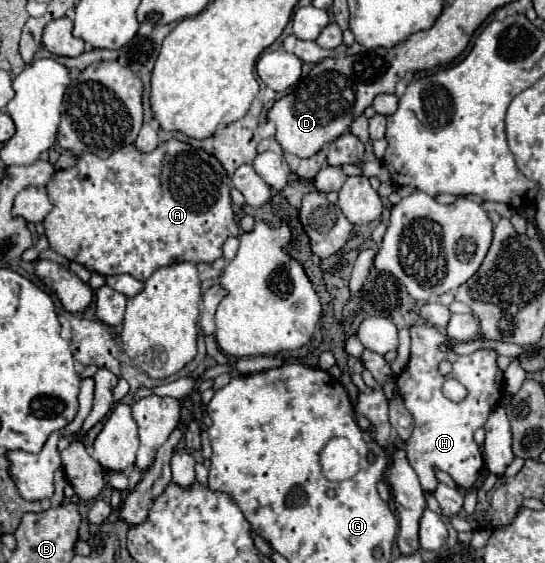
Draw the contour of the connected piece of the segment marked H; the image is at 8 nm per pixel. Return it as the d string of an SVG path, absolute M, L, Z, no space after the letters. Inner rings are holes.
M414 326L410 328L412 336L412 354L406 370L398 376L396 384L400 390L400 396L408 408L408 412L414 418L414 432L410 440L406 442L406 454L410 460L410 466L420 478L420 484L426 492L434 492L438 486L434 470L448 472L462 488L474 486L478 480L478 474L484 466L482 452L478 444L474 442L474 432L484 426L490 408L500 400L502 394L502 372L496 364L496 352L494 350L476 350L468 356L458 356L454 352L442 352L438 346L446 340L446 336L434 328L434 326ZM442 360L452 362L452 378L460 380L468 388L468 396L464 402L452 402L444 398L442 384L446 376L438 372L438 364Z

